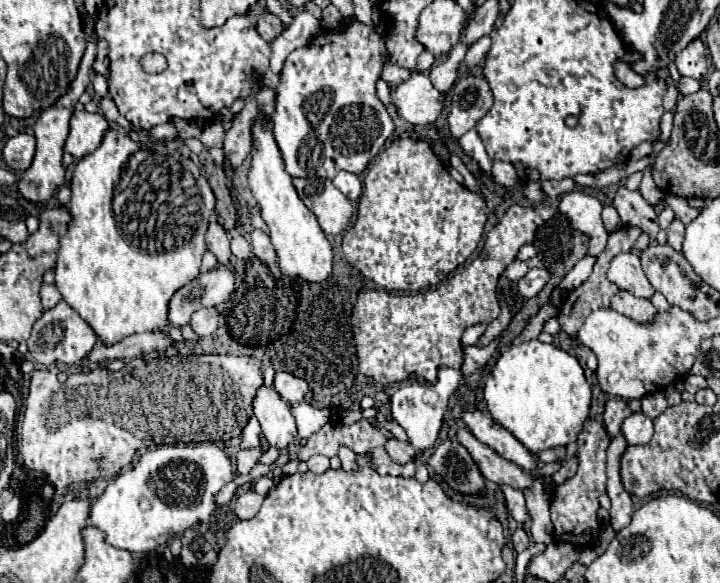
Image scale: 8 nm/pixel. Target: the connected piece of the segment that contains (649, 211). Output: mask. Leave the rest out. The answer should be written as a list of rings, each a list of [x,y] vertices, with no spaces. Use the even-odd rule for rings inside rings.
[[[618,187],[612,205],[620,213],[624,225],[630,223],[634,227],[640,227],[644,233],[650,235],[652,243],[656,241],[656,235],[660,231],[658,213],[648,201],[644,201],[644,197],[638,191],[628,191],[626,187]]]

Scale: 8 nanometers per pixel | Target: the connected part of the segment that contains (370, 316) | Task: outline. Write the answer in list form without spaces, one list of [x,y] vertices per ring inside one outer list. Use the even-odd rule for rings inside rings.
[[[512,205],[486,233],[480,255],[442,285],[402,297],[388,291],[360,289],[352,311],[352,345],[356,347],[358,371],[382,385],[388,385],[404,381],[412,373],[428,383],[436,383],[438,369],[458,369],[464,359],[460,343],[464,329],[482,321],[490,323],[500,315],[500,303],[496,297],[498,277],[516,259],[520,247],[534,241],[534,233],[542,223],[544,221],[536,207]]]

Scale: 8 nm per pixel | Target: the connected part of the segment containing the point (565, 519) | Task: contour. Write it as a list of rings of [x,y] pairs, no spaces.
[[[588,419],[584,423],[582,433],[578,435],[578,445],[578,471],[570,481],[556,487],[550,513],[556,537],[560,541],[568,541],[574,545],[590,545],[596,541],[600,529],[596,511],[598,497],[606,491],[606,449],[610,445],[610,437],[602,423]]]

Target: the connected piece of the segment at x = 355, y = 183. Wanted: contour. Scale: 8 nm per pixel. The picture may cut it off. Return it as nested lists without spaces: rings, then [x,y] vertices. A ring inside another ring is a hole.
[[[340,171],[336,177],[334,177],[334,185],[352,201],[356,201],[360,195],[362,195],[362,181],[358,175],[354,173],[348,173],[348,171]]]

